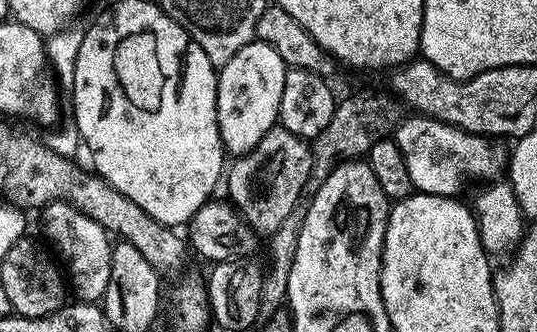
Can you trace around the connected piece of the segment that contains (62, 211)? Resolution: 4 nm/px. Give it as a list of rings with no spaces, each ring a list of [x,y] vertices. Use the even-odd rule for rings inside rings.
[[[66,201],[47,204],[42,208],[41,215],[43,215],[43,231],[47,234],[48,241],[52,243],[50,246],[57,255],[59,250],[58,258],[65,268],[70,294],[80,303],[98,304],[109,285],[109,265],[113,246],[109,233],[101,225],[97,225],[93,217],[81,213],[81,209]]]

